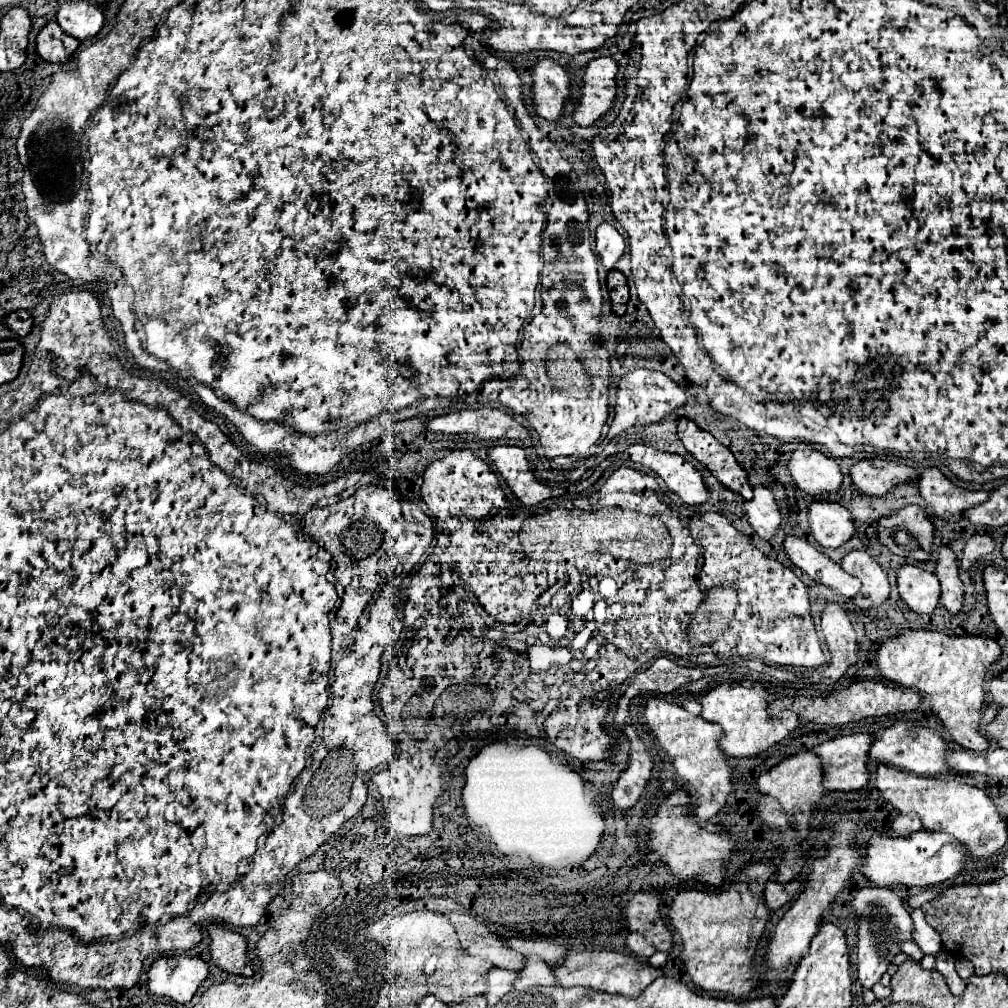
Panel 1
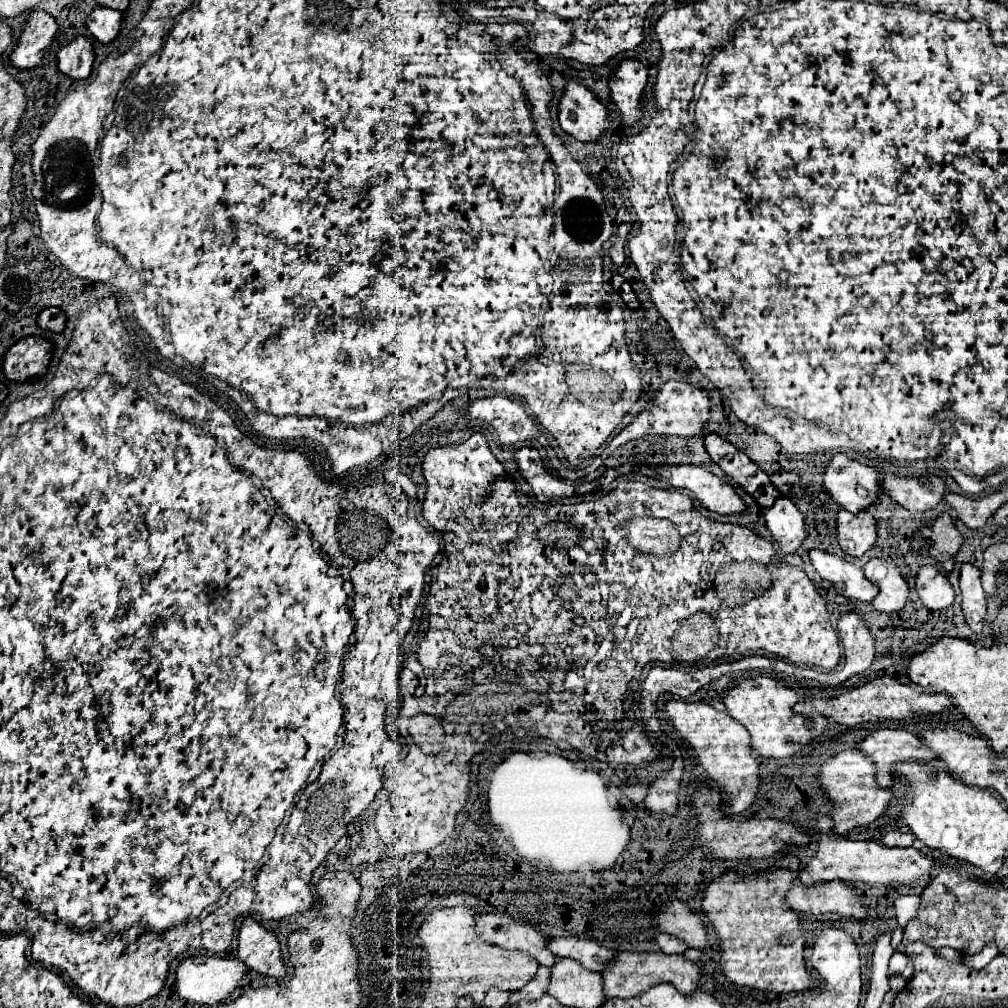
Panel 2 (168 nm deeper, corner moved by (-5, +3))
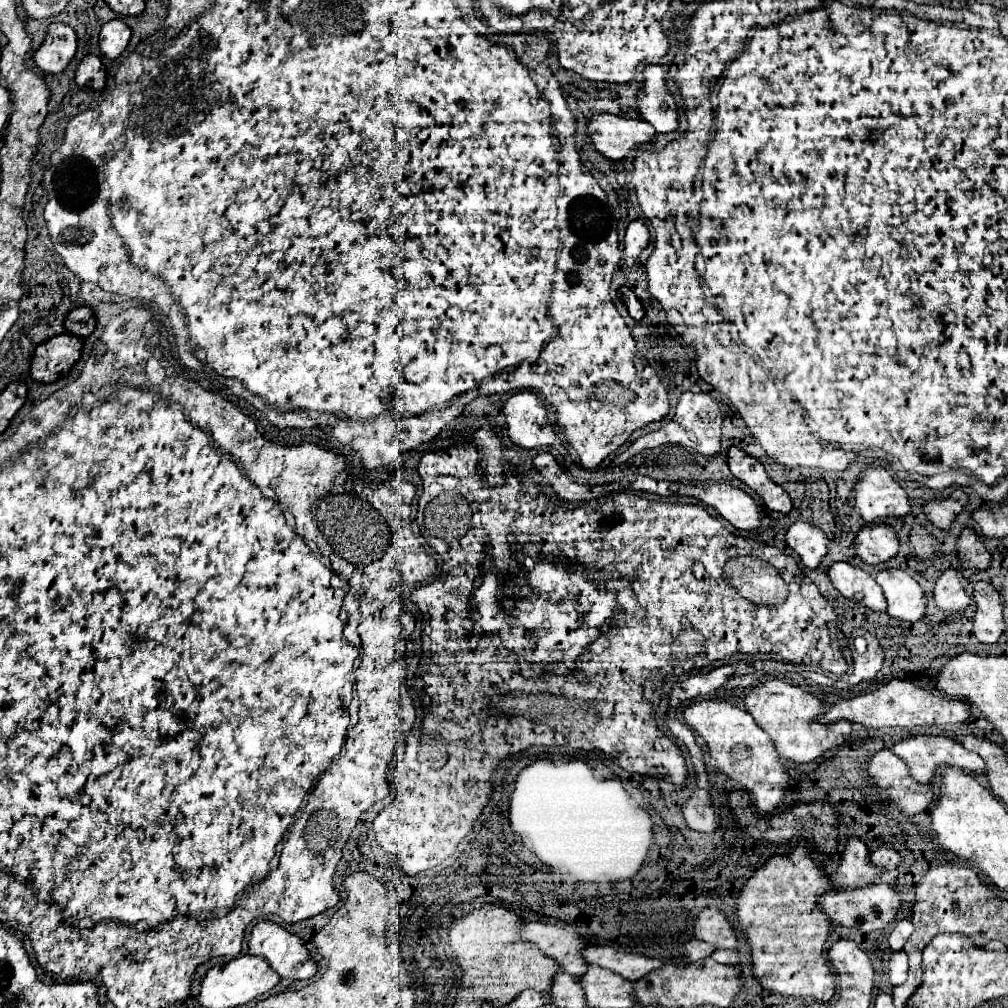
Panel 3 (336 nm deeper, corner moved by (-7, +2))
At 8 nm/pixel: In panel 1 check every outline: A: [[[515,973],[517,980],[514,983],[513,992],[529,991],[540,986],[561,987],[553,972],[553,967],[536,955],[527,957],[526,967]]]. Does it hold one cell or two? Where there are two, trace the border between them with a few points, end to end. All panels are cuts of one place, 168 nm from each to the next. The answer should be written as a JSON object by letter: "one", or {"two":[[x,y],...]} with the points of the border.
{"A":"one"}

